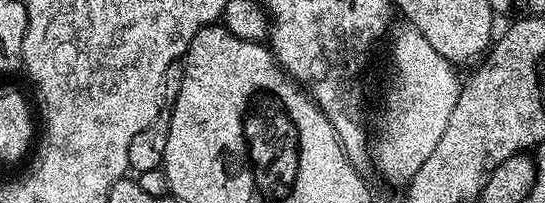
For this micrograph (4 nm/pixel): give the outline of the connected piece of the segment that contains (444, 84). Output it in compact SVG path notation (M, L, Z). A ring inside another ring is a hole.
M412 28L401 31L393 42L391 56L393 74L385 94L381 112L381 129L371 144L371 160L395 184L404 185L427 162L435 150L447 122L455 110L461 89L456 69L431 44Z

